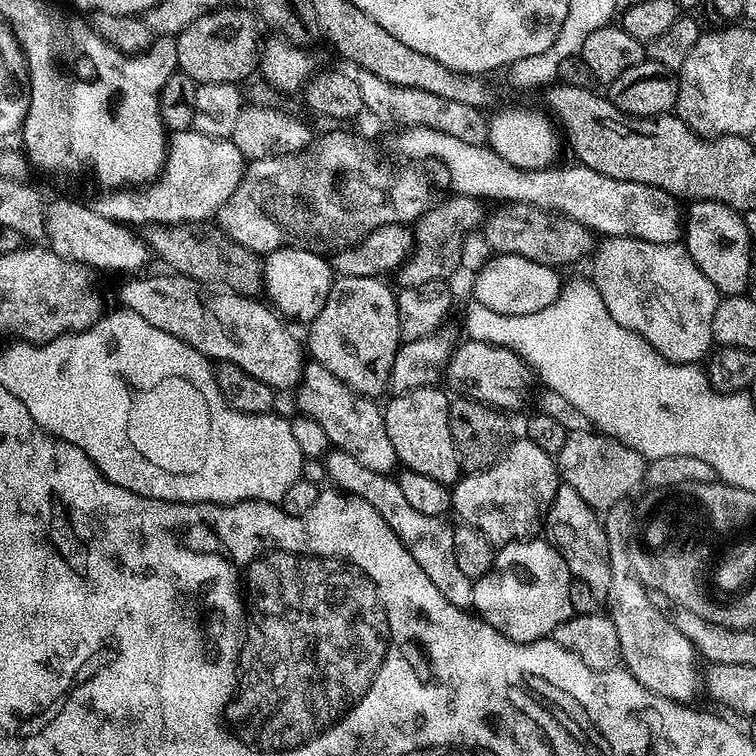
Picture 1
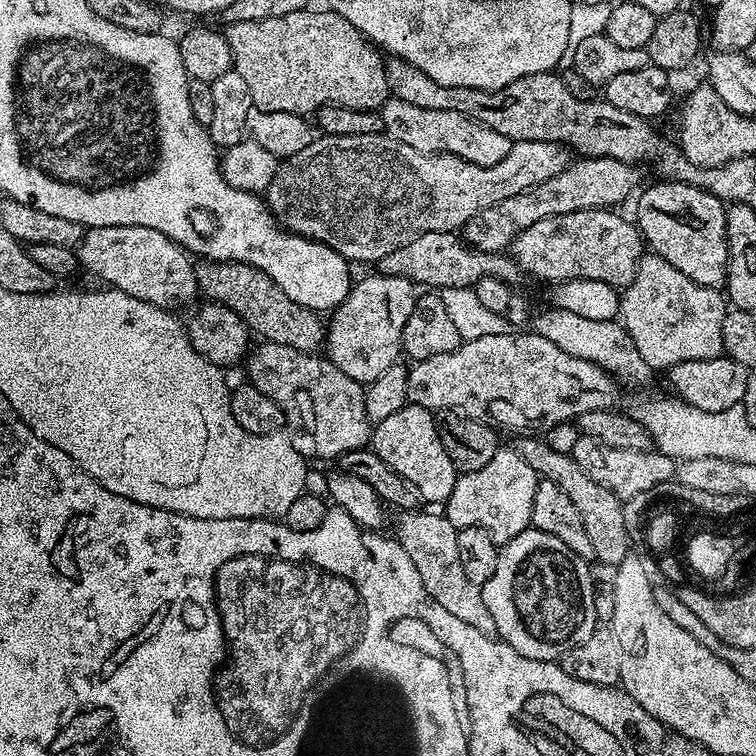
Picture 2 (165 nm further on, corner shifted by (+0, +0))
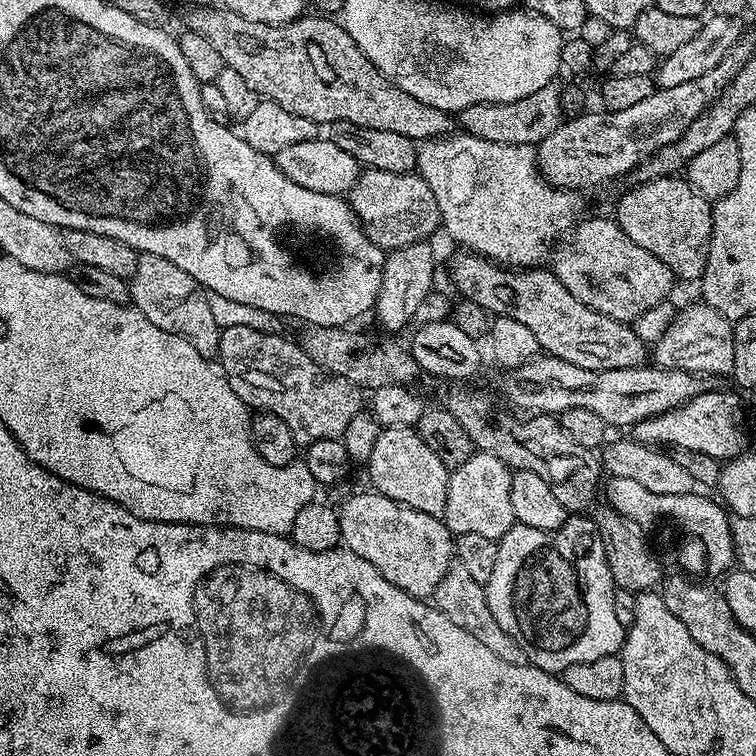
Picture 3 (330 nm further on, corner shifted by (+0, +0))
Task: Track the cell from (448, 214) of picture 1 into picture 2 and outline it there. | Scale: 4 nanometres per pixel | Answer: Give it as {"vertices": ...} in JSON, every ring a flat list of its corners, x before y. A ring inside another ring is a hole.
{"vertices":[[609,156,573,159,566,166,566,170,562,170,562,174,556,174,547,182,542,182,522,194,514,194,514,198,505,198,494,206,486,206,486,210,474,214,474,218,464,223,462,239,471,248,483,252,504,252,511,249,514,238,518,238,522,230,534,226,534,222,542,222,542,218,574,214,578,210,591,208,615,209,620,206,616,204,622,203,632,191,635,193,641,187,640,171,637,165,618,162,618,158]]}

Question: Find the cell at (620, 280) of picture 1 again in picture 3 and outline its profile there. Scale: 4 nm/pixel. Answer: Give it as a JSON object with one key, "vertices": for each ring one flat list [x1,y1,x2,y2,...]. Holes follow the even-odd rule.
{"vertices":[[697,302,689,308,684,308,675,313,671,328,662,334,662,338,654,346,656,352,655,363,662,368,677,368,678,370,686,370,697,374,705,374,709,372,712,376,727,377,734,366,734,334,732,333,733,321,727,320,722,314,718,314,718,310,714,310,710,305]]}

